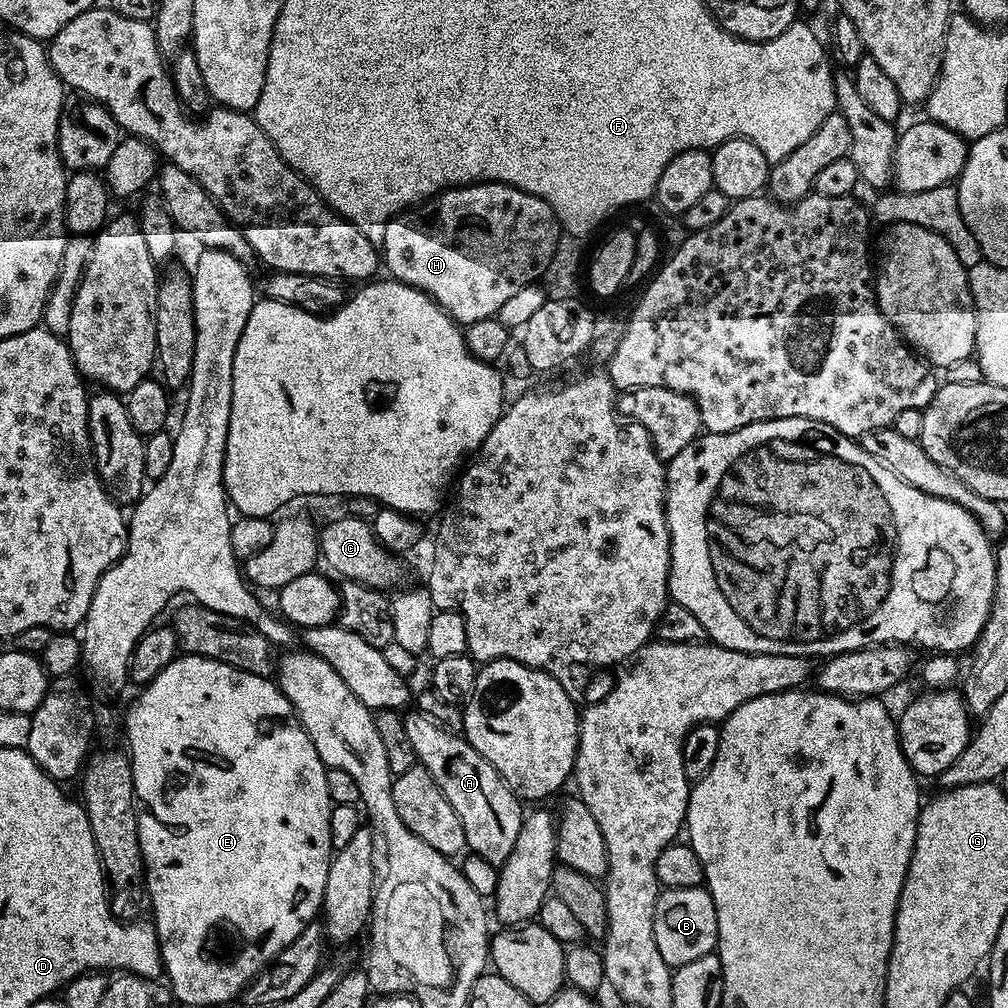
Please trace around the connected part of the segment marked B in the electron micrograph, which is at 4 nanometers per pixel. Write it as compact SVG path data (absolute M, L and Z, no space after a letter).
M707 887L697 888L667 888L660 893L654 910L654 942L658 942L658 950L668 967L675 970L686 962L694 962L694 958L709 955L715 949L718 938L718 914L714 910L712 895Z

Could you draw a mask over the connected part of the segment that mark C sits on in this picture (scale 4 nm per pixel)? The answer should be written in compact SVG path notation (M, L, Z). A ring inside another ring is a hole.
M341 515L341 520L332 520L318 532L318 552L324 560L344 580L353 580L366 587L388 590L404 576L404 568L400 565L401 557L393 554L376 539L372 533L372 525L367 520L359 520L353 516Z

